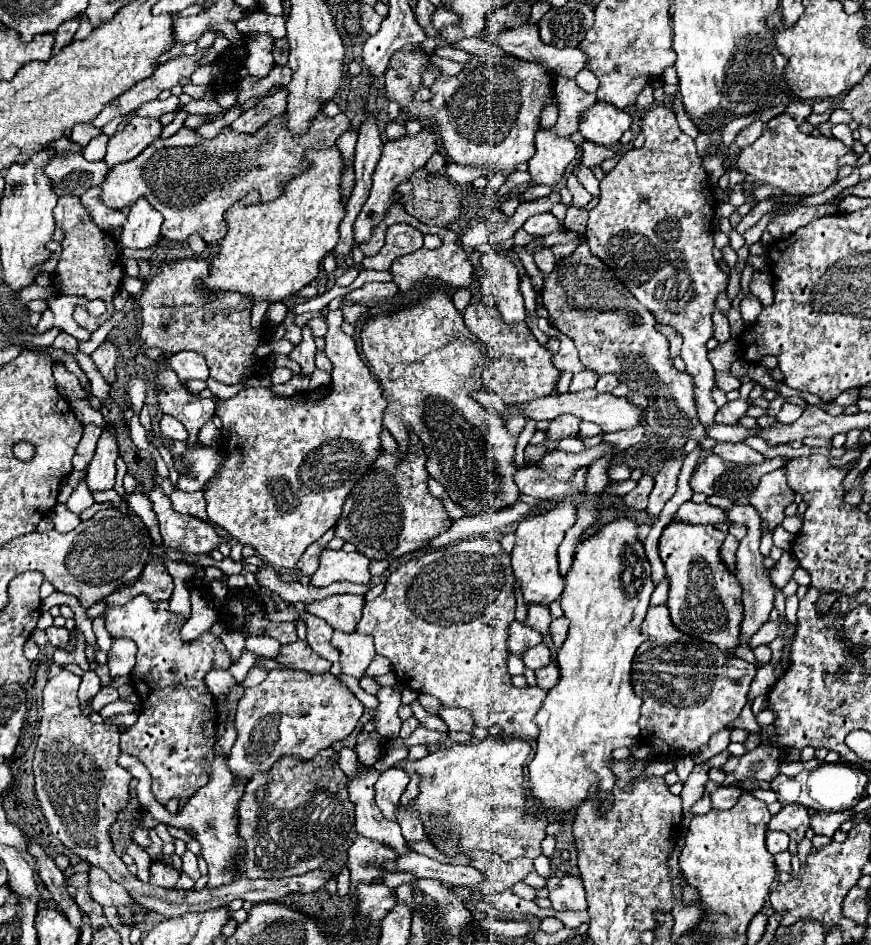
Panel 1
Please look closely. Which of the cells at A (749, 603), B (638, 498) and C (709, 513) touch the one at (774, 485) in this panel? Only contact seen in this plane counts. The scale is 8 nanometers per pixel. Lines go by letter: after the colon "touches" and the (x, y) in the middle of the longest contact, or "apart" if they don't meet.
A: touches (756, 511)
B: apart
C: apart

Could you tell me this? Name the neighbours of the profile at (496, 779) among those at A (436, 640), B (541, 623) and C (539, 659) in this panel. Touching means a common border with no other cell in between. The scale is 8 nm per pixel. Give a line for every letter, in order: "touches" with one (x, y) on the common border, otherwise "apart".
A: touches (517, 737)
B: apart
C: apart

